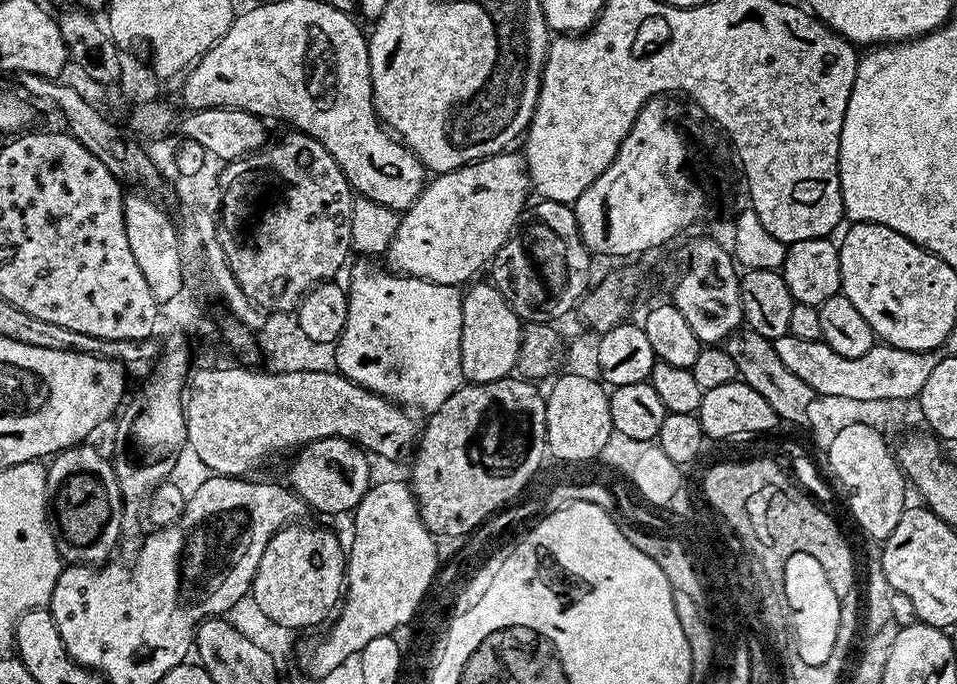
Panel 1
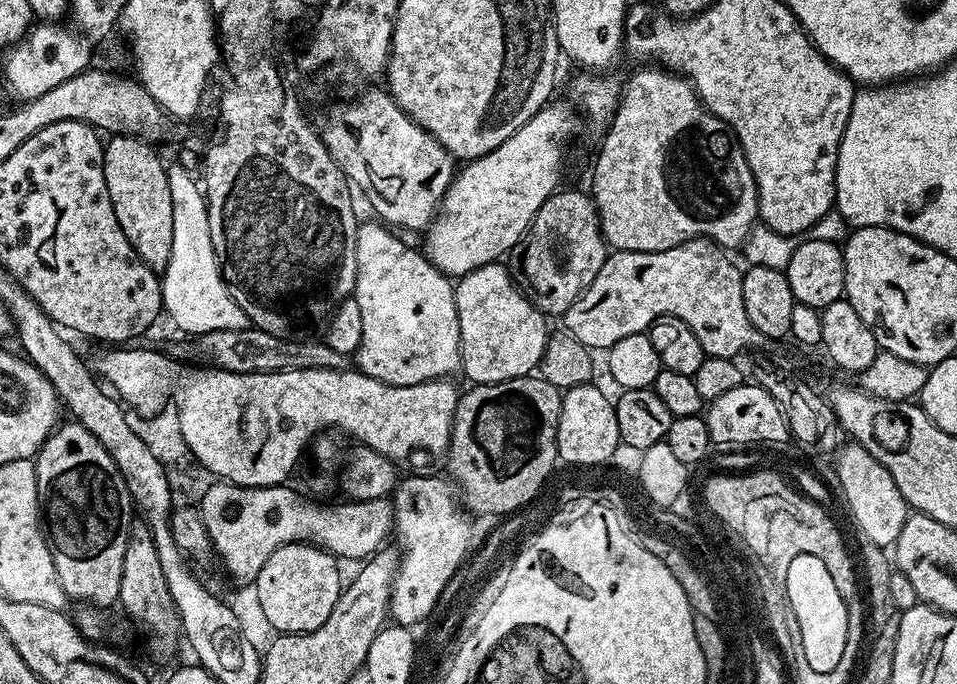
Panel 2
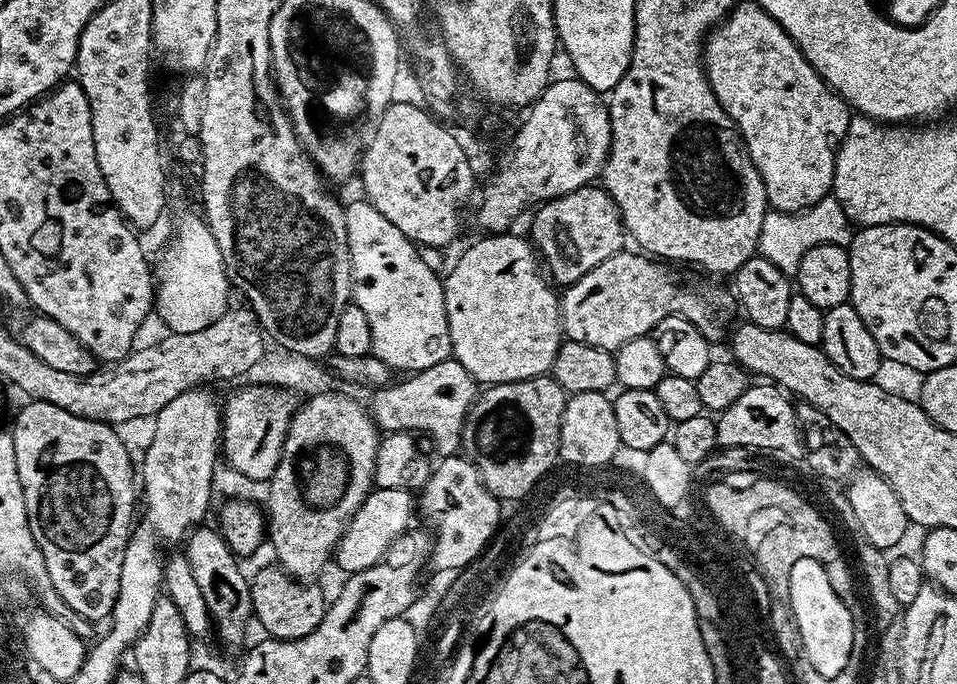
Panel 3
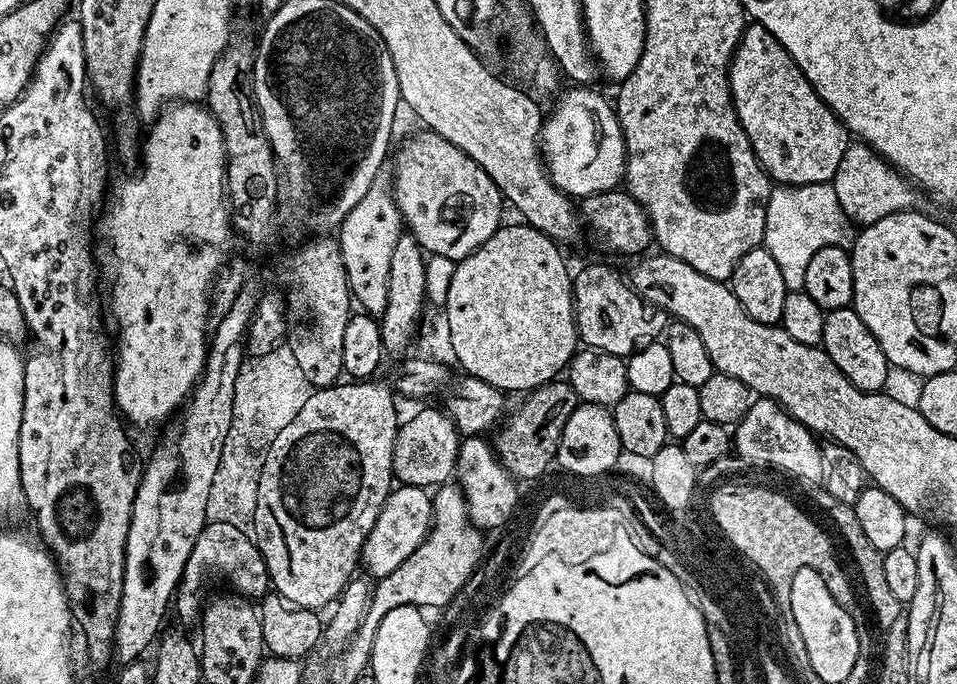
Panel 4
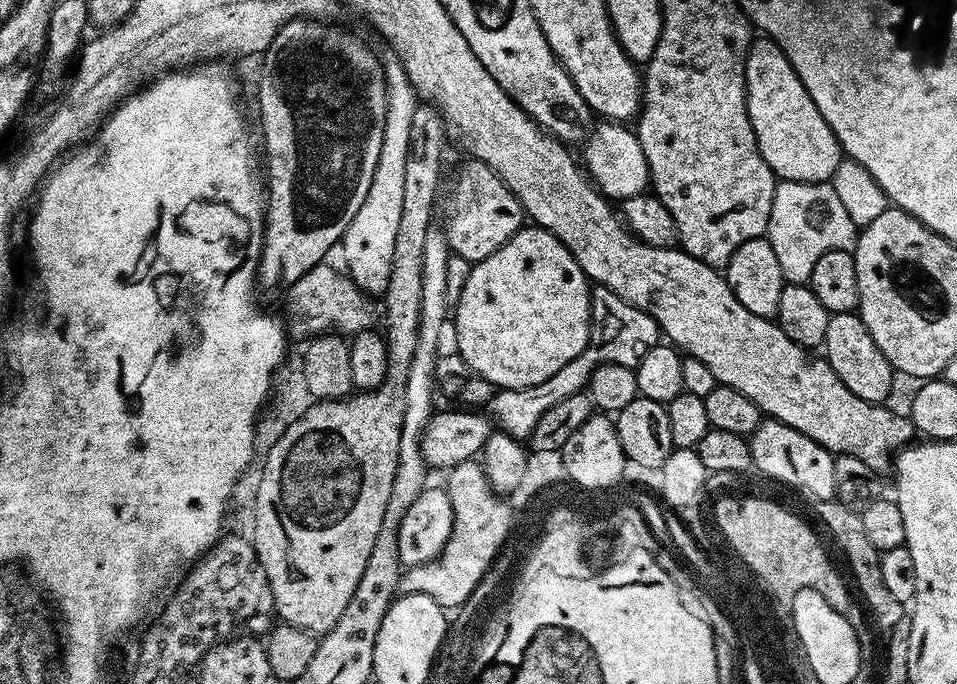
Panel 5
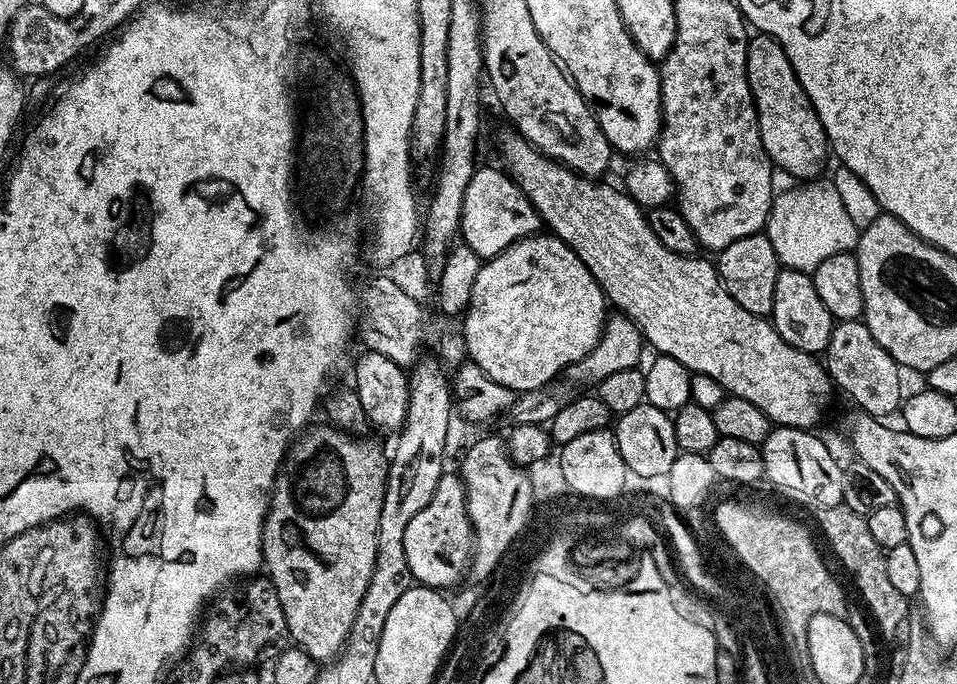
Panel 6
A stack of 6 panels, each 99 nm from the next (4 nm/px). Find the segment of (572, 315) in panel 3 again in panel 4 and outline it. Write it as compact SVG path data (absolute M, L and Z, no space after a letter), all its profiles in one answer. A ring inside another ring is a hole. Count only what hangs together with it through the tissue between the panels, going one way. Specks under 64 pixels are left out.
M588 264L575 273L572 282L572 301L576 307L576 331L589 348L606 350L625 358L636 351L641 342L651 341L665 331L666 313L637 294L608 264Z

